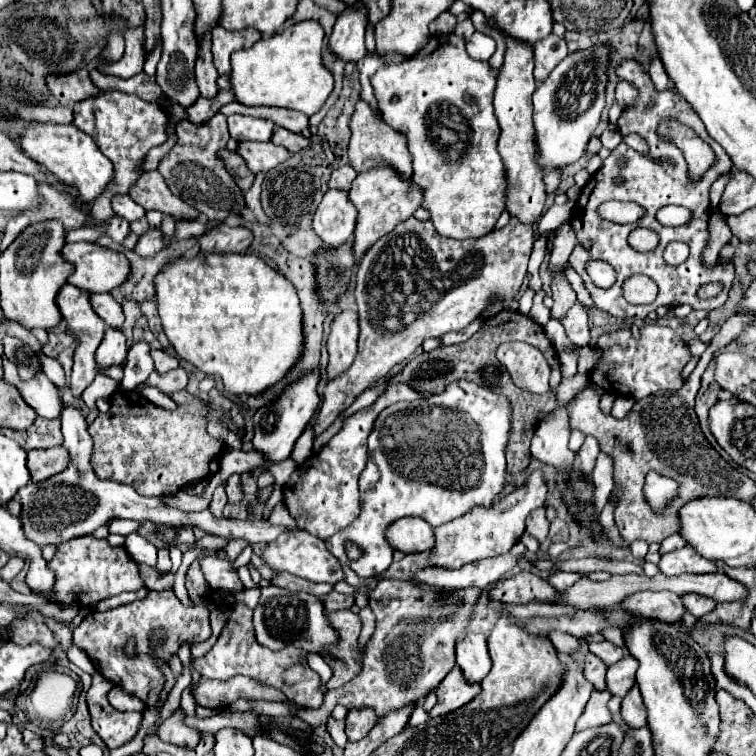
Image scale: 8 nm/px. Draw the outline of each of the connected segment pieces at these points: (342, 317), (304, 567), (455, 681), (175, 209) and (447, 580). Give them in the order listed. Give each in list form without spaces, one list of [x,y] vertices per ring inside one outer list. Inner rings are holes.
[[[355,310],[339,312],[329,330],[327,350],[329,350],[329,364],[327,364],[327,382],[341,376],[351,364],[357,354],[357,338],[359,338],[359,316]]]
[[[289,530],[283,532],[277,540],[269,542],[265,552],[263,552],[263,560],[269,564],[269,568],[273,570],[285,570],[291,572],[295,576],[301,576],[305,580],[311,582],[327,582],[327,584],[337,584],[343,580],[343,568],[339,564],[339,560],[335,556],[331,556],[331,552],[325,548],[325,542],[305,530]]]
[[[455,666],[439,684],[437,688],[437,704],[433,706],[433,710],[429,712],[429,716],[445,716],[461,706],[465,706],[465,702],[473,700],[473,696],[477,696],[479,692],[479,684],[477,682],[469,682],[463,676],[463,670],[459,666]]]
[[[149,172],[141,174],[137,182],[129,188],[129,196],[141,204],[145,210],[161,210],[163,214],[171,214],[175,218],[191,218],[195,220],[199,212],[185,204],[179,196],[175,196],[163,176],[159,172]]]
[[[517,542],[507,554],[485,558],[467,566],[461,566],[459,570],[441,570],[441,568],[421,568],[413,574],[413,580],[427,586],[439,586],[439,588],[467,588],[467,586],[479,586],[485,588],[493,582],[497,582],[509,568],[515,566],[515,562],[525,552],[525,546]]]

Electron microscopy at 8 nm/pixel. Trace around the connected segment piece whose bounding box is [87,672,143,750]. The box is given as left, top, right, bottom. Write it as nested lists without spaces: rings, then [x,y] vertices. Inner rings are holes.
[[[95,672],[93,684],[87,692],[87,706],[89,706],[93,730],[113,750],[123,742],[129,742],[137,734],[143,716],[141,712],[117,712],[107,702],[107,692],[111,688],[113,688],[113,682],[101,676],[99,672]]]

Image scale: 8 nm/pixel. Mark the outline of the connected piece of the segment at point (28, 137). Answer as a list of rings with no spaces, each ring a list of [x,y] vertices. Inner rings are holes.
[[[33,124],[23,128],[21,132],[21,148],[37,160],[39,164],[45,164],[49,172],[53,172],[61,182],[73,184],[79,190],[79,196],[83,200],[93,202],[105,184],[109,184],[113,176],[113,164],[103,156],[103,152],[97,148],[93,140],[85,132],[81,132],[75,124],[59,126],[59,124]]]

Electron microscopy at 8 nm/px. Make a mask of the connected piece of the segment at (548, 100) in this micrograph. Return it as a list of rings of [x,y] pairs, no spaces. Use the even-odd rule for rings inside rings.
[[[597,44],[589,50],[577,50],[565,56],[549,74],[549,78],[537,86],[533,94],[533,122],[539,148],[537,162],[543,166],[543,170],[573,164],[585,154],[587,142],[593,136],[605,108],[609,60],[609,44]]]

